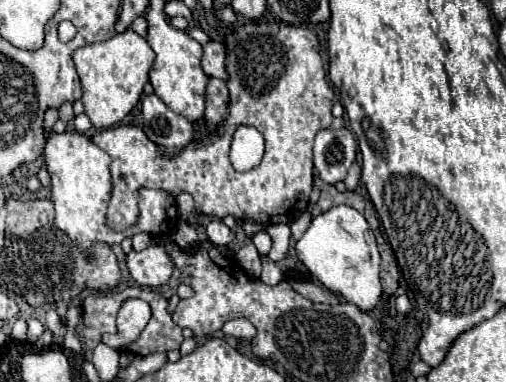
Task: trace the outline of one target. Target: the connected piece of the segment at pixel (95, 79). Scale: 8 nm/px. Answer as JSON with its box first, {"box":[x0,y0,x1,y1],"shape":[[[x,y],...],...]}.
{"box":[73,29,155,129],"shape":[[[129,29],[103,43],[93,43],[77,49],[73,53],[73,61],[83,85],[81,101],[85,105],[85,115],[97,129],[107,129],[119,123],[137,105],[143,93],[143,85],[149,81],[149,69],[155,61],[155,53],[145,37]]]}

